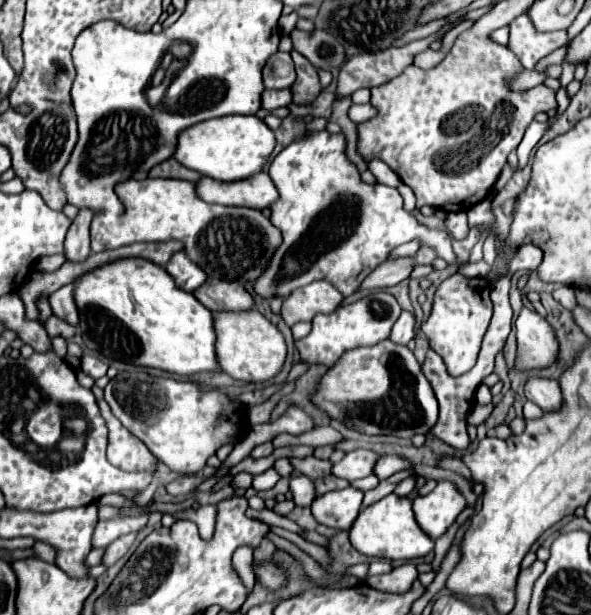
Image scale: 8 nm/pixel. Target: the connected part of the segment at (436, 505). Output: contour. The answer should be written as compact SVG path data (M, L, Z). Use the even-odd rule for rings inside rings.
M439 482L431 494L413 500L417 524L425 530L425 534L431 534L431 540L443 536L465 506L465 498L451 482Z

